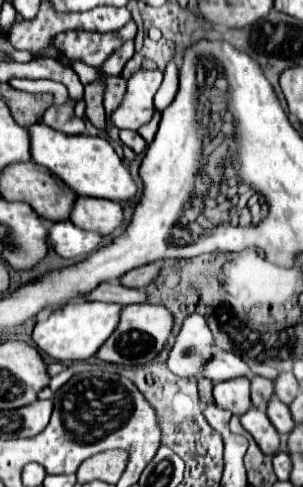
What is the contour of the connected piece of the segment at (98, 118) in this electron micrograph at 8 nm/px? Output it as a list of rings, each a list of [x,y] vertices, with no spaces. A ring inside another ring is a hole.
[[[99,83],[85,85],[85,115],[95,127],[105,129],[107,117],[103,109],[103,89]]]

